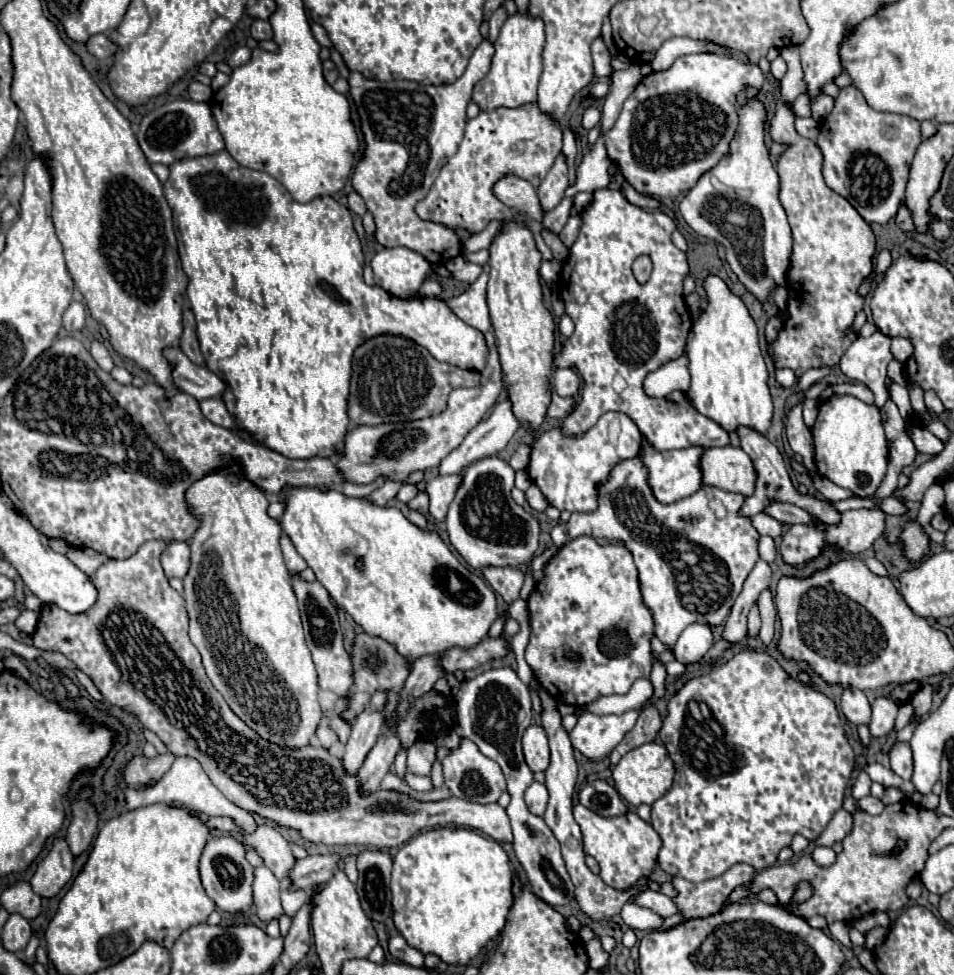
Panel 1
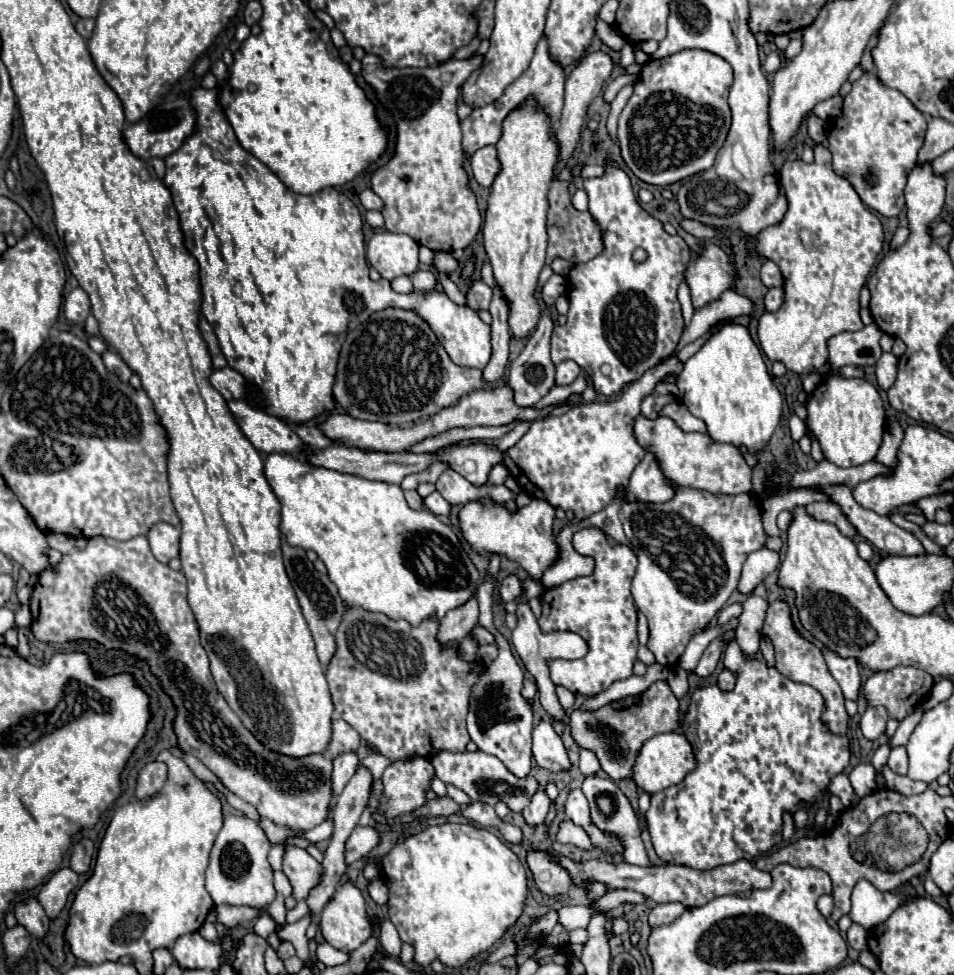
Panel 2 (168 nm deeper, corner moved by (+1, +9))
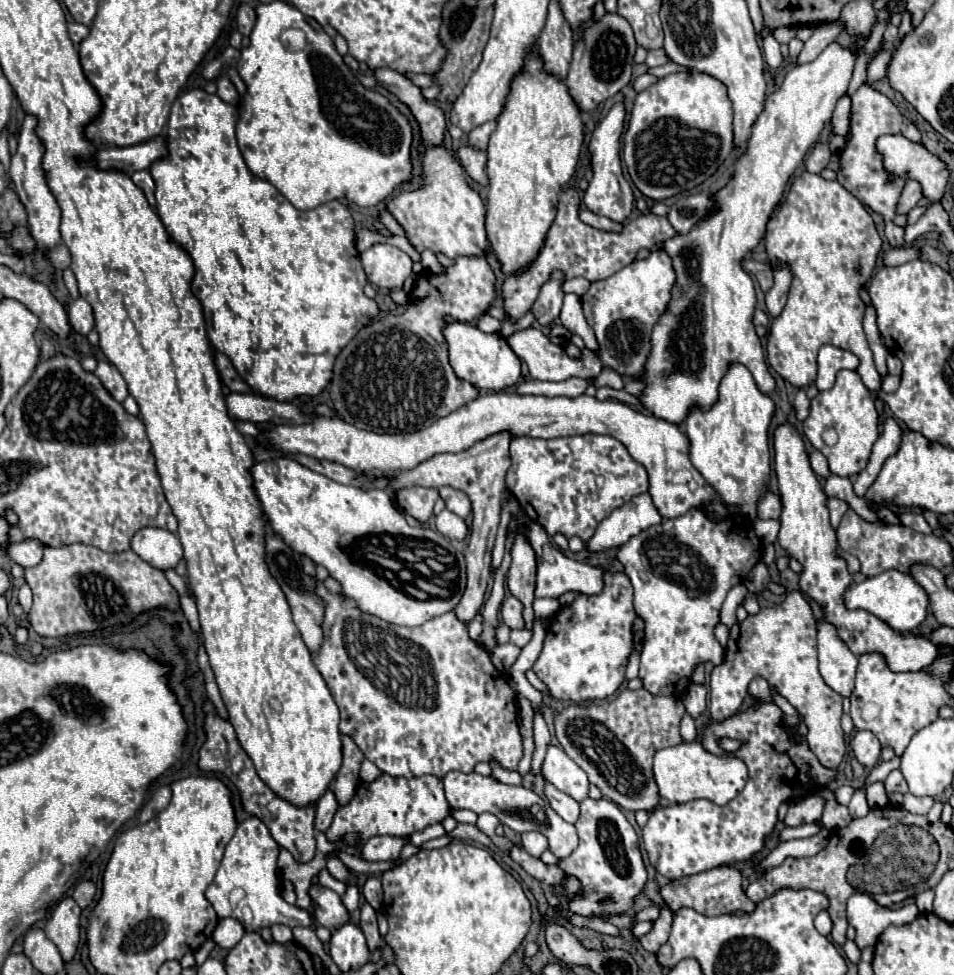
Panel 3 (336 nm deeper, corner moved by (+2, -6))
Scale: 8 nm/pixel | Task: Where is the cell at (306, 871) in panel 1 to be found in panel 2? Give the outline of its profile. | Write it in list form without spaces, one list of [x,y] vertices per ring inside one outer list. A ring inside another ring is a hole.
[[[372,826],[354,828],[354,832],[346,840],[346,852],[344,852],[346,864],[350,866],[352,862],[356,862],[362,856],[366,856],[378,844],[378,840],[380,840],[380,836]]]

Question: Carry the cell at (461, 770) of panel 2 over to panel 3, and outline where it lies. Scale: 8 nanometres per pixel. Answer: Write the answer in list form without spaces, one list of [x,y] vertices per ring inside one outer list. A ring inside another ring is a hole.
[[[451,771],[445,775],[443,779],[445,783],[445,795],[447,801],[451,805],[451,809],[471,809],[475,813],[493,813],[501,819],[503,825],[511,827],[517,833],[523,831],[541,831],[547,841],[549,841],[549,849],[557,859],[569,857],[575,847],[577,847],[577,831],[571,823],[563,821],[545,799],[541,799],[537,793],[533,793],[531,789],[525,789],[521,785],[513,787],[513,785],[505,785],[499,783],[493,777],[483,777],[477,773],[461,773],[461,771]]]

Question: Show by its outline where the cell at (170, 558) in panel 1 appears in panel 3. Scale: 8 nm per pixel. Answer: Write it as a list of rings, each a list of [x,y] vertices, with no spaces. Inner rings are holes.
[[[145,527],[131,539],[131,549],[149,565],[165,571],[179,563],[183,557],[181,541],[175,533],[157,527]]]

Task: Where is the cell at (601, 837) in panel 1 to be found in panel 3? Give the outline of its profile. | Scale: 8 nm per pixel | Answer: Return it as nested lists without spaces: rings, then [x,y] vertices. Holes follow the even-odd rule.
[[[545,781],[545,797],[549,801],[549,805],[567,821],[567,823],[575,823],[577,815],[579,815],[579,803],[575,799],[571,799],[569,795],[565,795],[563,791],[559,791],[553,783]]]

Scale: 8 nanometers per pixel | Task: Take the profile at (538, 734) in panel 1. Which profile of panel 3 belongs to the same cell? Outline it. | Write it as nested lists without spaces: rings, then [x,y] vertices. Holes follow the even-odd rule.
[[[549,747],[543,763],[543,777],[575,801],[583,801],[589,795],[587,773],[571,757],[567,757],[561,747]]]

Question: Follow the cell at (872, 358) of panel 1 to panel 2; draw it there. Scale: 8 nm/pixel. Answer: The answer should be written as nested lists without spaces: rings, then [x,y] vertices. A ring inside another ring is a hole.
[[[876,324],[864,326],[862,330],[856,332],[842,332],[838,336],[832,336],[828,344],[832,368],[840,368],[848,364],[860,368],[874,366],[882,356],[880,338],[882,338],[882,330]]]

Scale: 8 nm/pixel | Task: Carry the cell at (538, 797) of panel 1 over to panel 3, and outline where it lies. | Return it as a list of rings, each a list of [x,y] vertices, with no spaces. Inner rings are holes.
[[[539,831],[521,833],[521,843],[523,843],[523,849],[525,849],[531,857],[541,857],[541,853],[547,849],[547,839],[545,839],[545,835],[541,835]]]

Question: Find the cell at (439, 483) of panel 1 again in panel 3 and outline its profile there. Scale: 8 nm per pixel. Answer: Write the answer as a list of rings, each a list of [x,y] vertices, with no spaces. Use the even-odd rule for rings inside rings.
[[[439,487],[439,495],[441,499],[447,503],[447,509],[461,515],[461,517],[469,517],[471,513],[471,501],[469,497],[453,487]]]

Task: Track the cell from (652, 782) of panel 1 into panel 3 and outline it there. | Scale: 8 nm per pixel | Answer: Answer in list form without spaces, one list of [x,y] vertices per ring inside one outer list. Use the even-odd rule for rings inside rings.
[[[701,741],[681,743],[657,751],[653,771],[655,771],[655,781],[659,785],[659,795],[673,803],[707,799],[715,805],[725,805],[743,791],[749,779],[747,765],[743,763],[743,759],[729,755],[713,755],[703,747]]]

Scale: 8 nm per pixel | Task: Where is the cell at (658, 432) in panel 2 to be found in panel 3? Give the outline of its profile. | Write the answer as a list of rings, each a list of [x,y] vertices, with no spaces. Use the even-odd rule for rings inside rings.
[[[489,393],[479,395],[457,411],[441,417],[431,427],[425,427],[415,433],[397,433],[397,435],[379,435],[373,431],[357,429],[343,419],[321,419],[317,417],[307,425],[275,425],[275,423],[257,423],[261,435],[255,439],[257,445],[271,445],[279,453],[289,455],[309,455],[315,459],[327,459],[341,463],[355,471],[377,471],[377,473],[397,473],[409,471],[419,463],[431,459],[437,453],[459,453],[469,449],[473,443],[497,433],[513,431],[513,437],[563,437],[563,435],[585,435],[599,433],[619,439],[631,457],[639,461],[649,473],[649,495],[655,509],[665,519],[675,519],[685,515],[693,507],[705,507],[717,493],[701,473],[689,461],[689,439],[685,433],[663,419],[633,411],[619,401],[599,401],[597,397],[579,395],[575,399],[549,399],[535,395],[515,395],[515,393]]]

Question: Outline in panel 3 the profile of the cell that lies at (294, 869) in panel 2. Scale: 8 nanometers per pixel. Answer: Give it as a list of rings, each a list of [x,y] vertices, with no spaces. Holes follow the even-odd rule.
[[[311,885],[311,899],[319,925],[327,929],[339,929],[349,921],[349,911],[345,909],[341,897],[335,891],[323,885]]]

